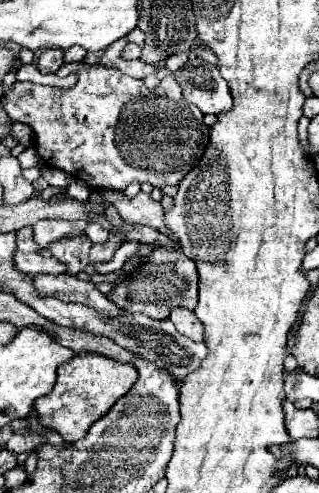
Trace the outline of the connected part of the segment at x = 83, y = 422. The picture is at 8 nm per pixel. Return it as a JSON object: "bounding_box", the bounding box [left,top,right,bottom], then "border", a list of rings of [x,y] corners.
{"bounding_box":[34,353,136,443],"border":[[[78,353],[58,367],[54,389],[34,401],[34,411],[44,427],[58,431],[64,441],[74,443],[86,435],[94,419],[100,419],[122,395],[126,395],[136,377],[136,367],[130,363],[120,363],[98,353]]]}

